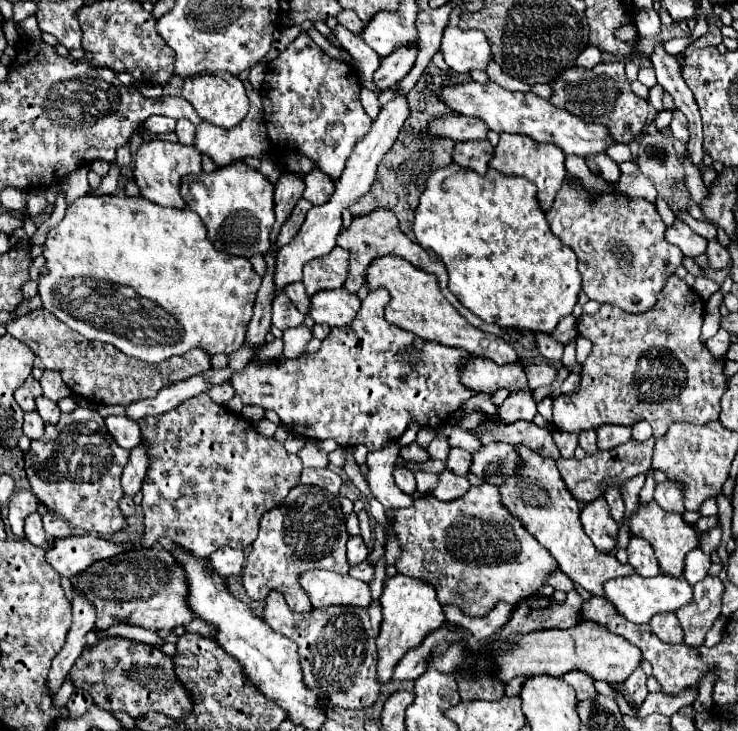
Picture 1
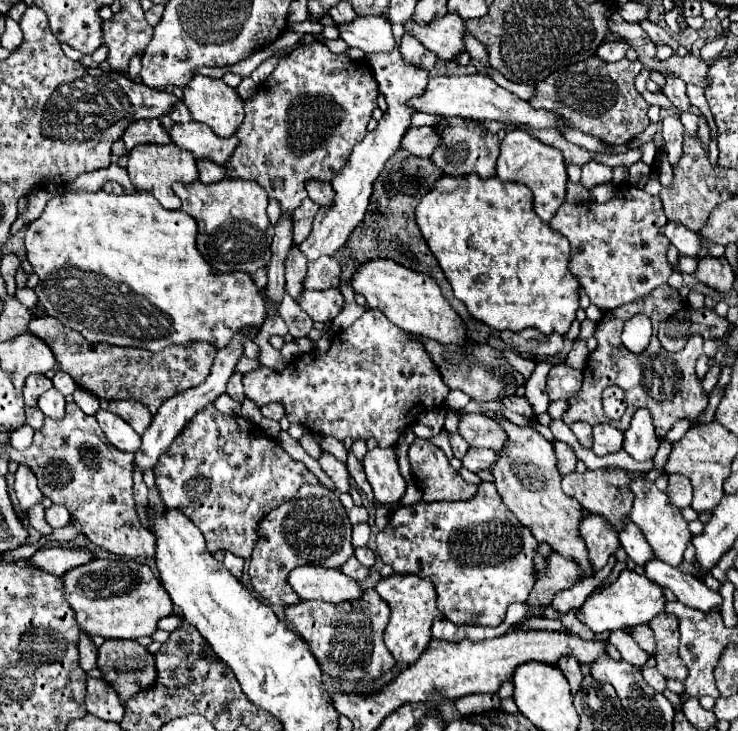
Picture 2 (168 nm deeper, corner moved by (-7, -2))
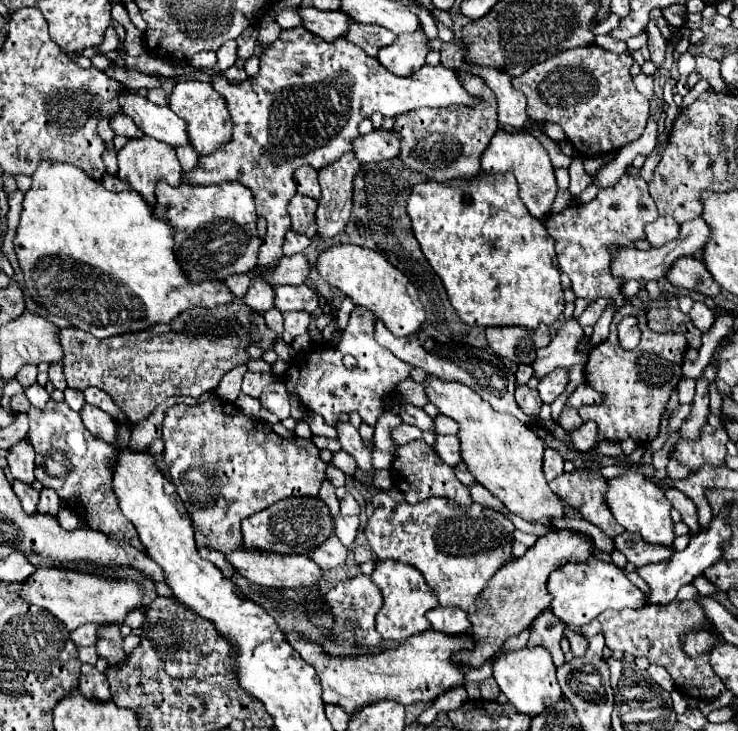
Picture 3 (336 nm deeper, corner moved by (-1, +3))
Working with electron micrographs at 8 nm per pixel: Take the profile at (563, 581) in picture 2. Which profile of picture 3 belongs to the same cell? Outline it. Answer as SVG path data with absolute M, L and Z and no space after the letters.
M570 529L554 531L546 537L540 537L534 547L526 551L524 557L506 563L486 585L486 589L478 595L476 613L468 615L472 629L468 635L474 639L472 649L462 649L452 655L452 661L460 669L476 669L490 661L504 645L504 641L512 635L520 635L540 611L550 607L552 597L546 591L546 581L552 569L562 567L564 563L580 563L592 555L592 539L582 533L574 533Z

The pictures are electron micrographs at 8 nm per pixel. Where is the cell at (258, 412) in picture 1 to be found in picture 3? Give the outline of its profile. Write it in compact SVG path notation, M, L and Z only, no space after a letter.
M272 383L268 385L262 395L260 395L260 403L262 407L266 407L268 411L272 411L274 415L278 415L278 419L286 419L290 417L290 403L288 403L288 393L286 387L282 383Z

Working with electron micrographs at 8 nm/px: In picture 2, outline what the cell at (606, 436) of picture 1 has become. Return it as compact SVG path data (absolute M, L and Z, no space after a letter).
M596 424L594 426L594 454L598 456L606 456L606 454L614 454L622 450L622 442L624 442L624 432L610 426L610 424Z

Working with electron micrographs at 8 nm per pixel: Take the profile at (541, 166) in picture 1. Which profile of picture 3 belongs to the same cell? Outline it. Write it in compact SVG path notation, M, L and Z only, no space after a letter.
M498 129L496 135L492 137L490 145L482 153L480 165L482 165L482 171L486 171L486 173L512 171L516 181L518 181L518 187L520 187L520 199L524 201L528 211L538 219L542 219L548 213L548 209L550 209L550 205L556 197L556 191L558 191L556 177L554 177L554 167L550 163L550 157L548 157L546 149L532 135L528 135L524 131Z

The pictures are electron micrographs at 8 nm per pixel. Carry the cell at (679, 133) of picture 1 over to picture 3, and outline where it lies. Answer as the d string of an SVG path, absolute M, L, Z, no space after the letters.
M648 21L646 25L646 35L648 35L648 49L650 49L650 59L654 61L654 65L662 65L664 63L664 53L666 53L666 39L662 37L660 29L656 27L654 21Z

